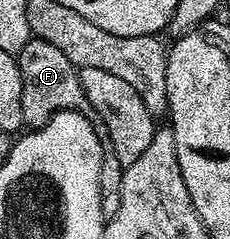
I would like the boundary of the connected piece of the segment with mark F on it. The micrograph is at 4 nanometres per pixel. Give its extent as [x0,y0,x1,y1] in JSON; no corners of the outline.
[16,36,124,219]

